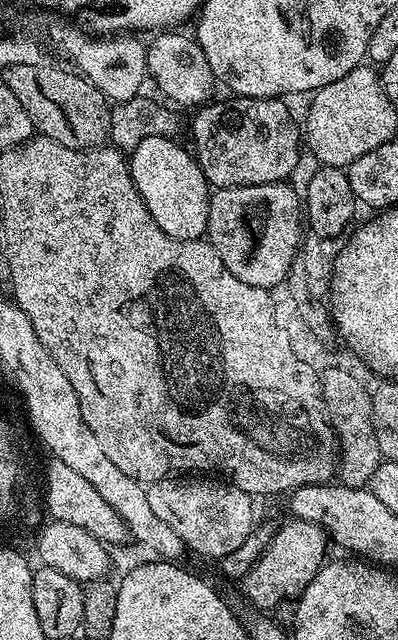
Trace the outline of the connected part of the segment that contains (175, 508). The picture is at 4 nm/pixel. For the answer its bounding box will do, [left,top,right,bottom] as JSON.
[147,478,254,558]

